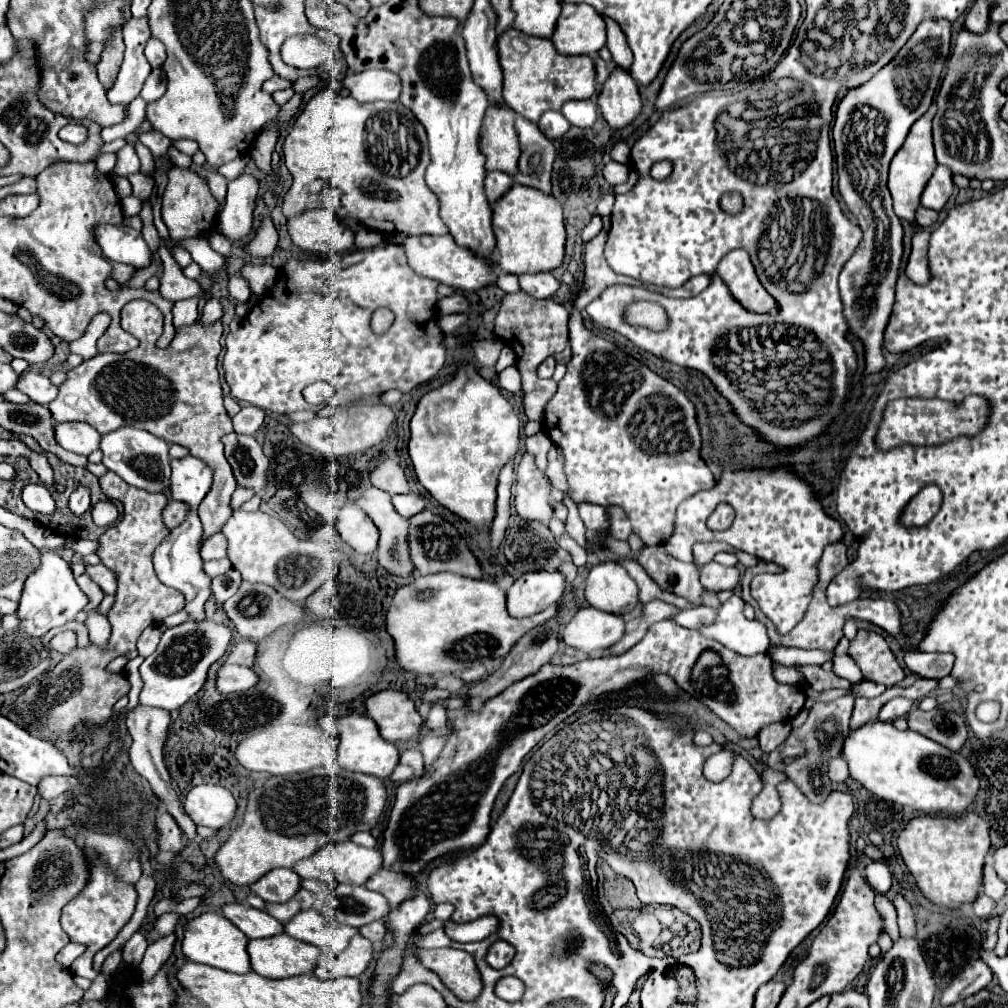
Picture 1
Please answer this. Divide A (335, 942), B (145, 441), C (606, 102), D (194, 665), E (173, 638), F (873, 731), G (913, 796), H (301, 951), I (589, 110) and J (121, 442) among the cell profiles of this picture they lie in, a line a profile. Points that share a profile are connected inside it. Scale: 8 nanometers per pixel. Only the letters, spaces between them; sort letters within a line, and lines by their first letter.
A
B J
C
D E
F G
H
I

